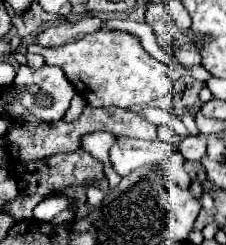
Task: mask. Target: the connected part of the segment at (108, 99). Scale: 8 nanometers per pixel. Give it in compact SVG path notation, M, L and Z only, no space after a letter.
M96 30L84 38L68 42L58 48L46 48L35 43L28 44L30 53L42 54L46 64L60 66L76 88L76 92L90 106L118 106L118 108L140 108L154 100L164 98L172 92L174 80L170 68L156 58L152 58L140 44L140 38L118 30Z

